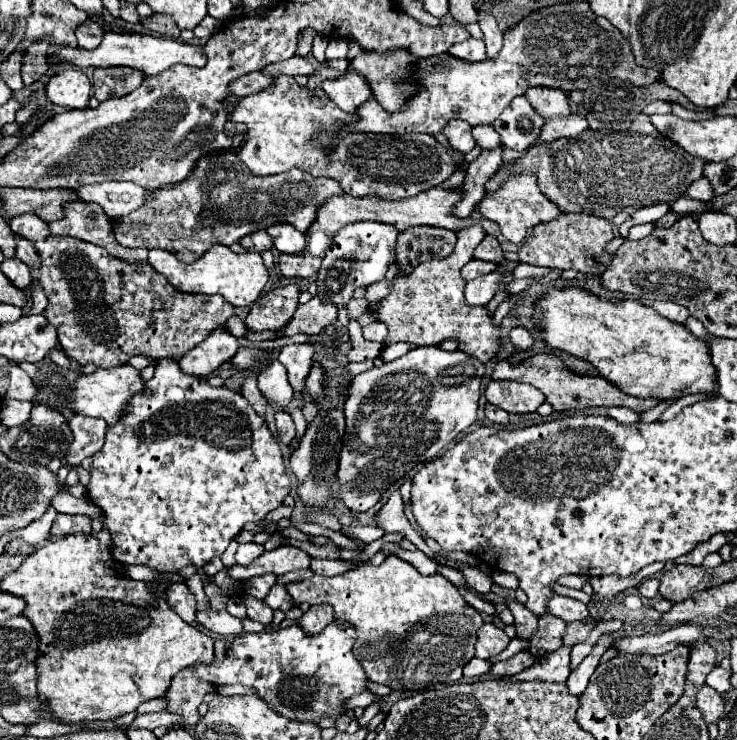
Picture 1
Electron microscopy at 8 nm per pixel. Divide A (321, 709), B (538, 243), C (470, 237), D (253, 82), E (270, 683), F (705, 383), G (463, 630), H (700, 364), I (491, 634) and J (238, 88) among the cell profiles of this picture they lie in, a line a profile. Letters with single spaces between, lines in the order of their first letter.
A E
B
C
D J
F H
G
I

